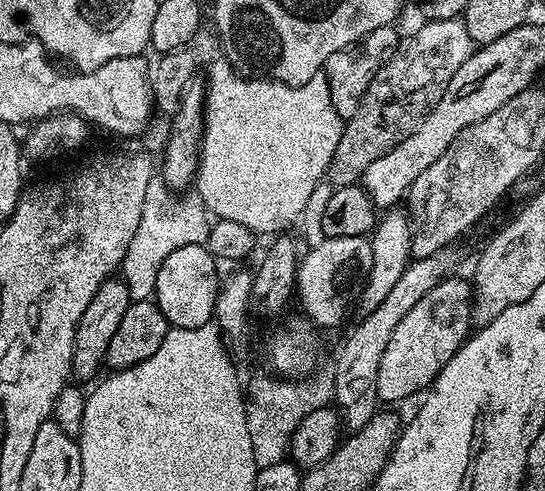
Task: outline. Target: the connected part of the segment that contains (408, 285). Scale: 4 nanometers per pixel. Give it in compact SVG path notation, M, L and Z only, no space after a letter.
M449 252L432 254L428 258L411 260L407 265L404 275L396 279L392 292L376 307L376 311L365 314L362 322L351 331L346 337L346 342L342 345L342 350L338 353L338 358L332 363L334 372L335 387L333 404L336 406L340 421L343 426L347 425L347 430L362 429L373 419L375 413L379 412L380 402L376 391L376 374L380 372L380 359L384 356L384 347L388 347L388 338L392 331L400 324L400 319L432 291L442 281L446 269L450 265Z

